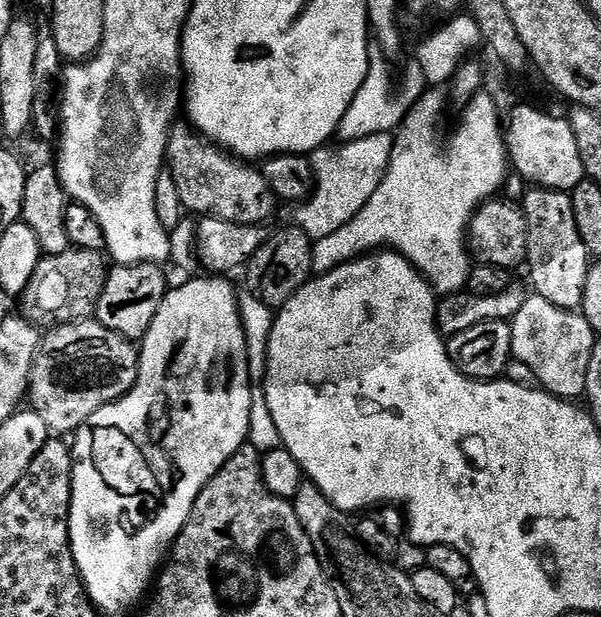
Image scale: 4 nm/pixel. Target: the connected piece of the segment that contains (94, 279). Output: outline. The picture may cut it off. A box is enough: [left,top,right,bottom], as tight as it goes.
[20,248,108,328]

